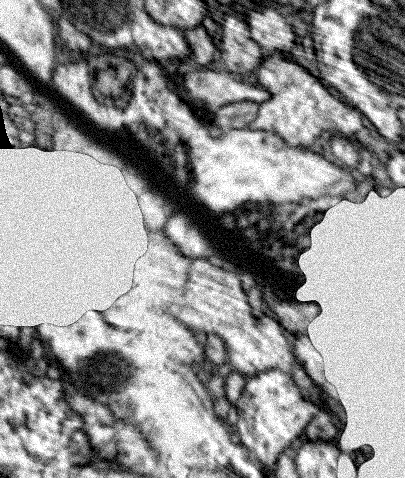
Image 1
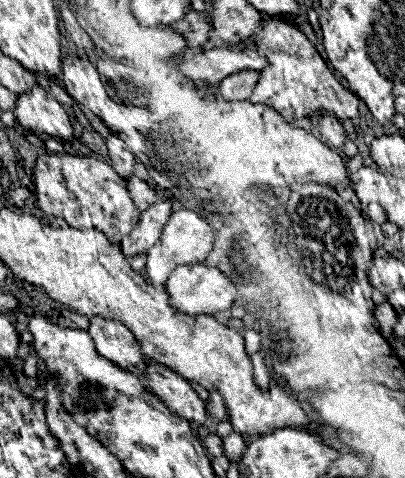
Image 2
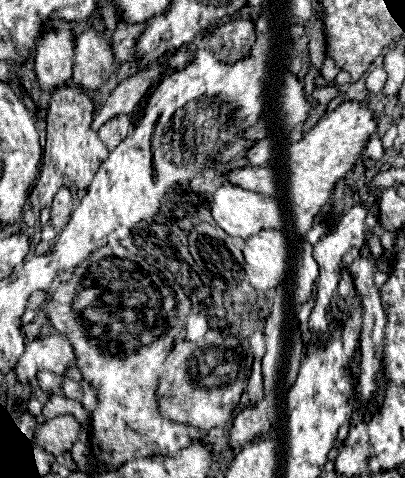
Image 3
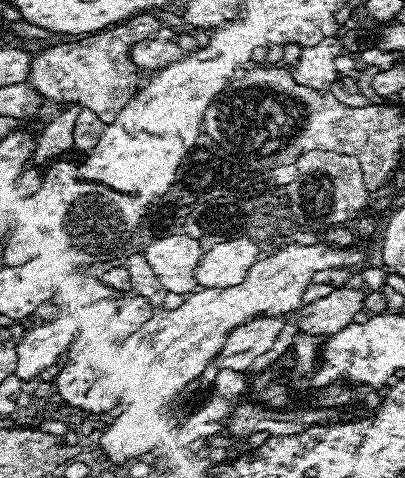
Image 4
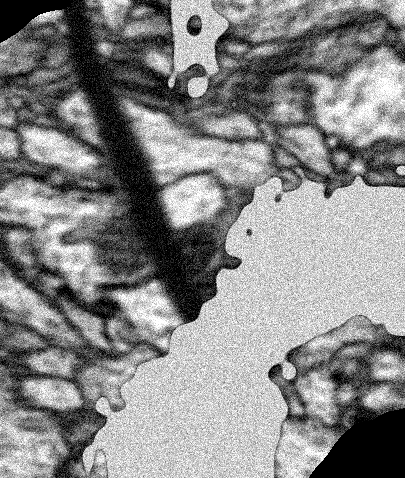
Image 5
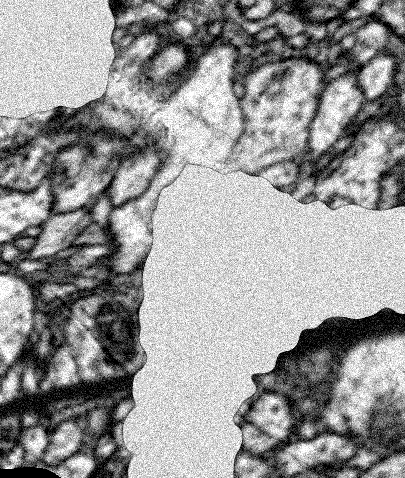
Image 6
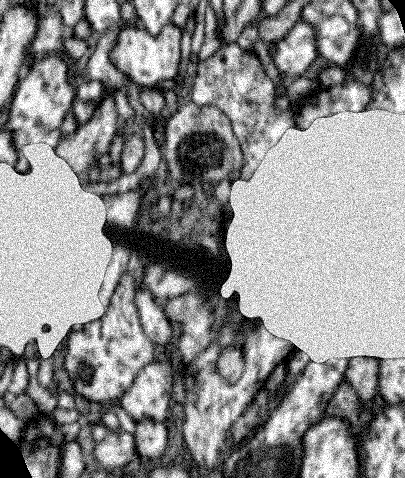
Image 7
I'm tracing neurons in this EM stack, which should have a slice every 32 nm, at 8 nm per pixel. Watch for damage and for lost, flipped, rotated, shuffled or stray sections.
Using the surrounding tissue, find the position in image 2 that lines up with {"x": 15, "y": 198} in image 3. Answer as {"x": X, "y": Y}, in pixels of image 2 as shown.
{"x": 372, "y": 95}

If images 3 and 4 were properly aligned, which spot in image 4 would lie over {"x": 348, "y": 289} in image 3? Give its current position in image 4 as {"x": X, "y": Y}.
{"x": 264, "y": 403}

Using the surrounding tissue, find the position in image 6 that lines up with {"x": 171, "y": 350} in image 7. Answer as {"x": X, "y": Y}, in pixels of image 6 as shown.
{"x": 303, "y": 170}

